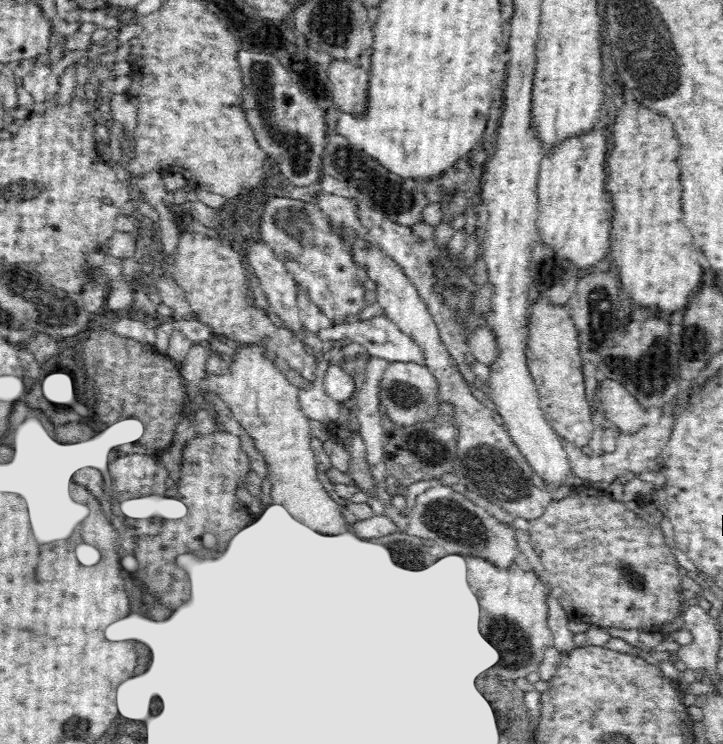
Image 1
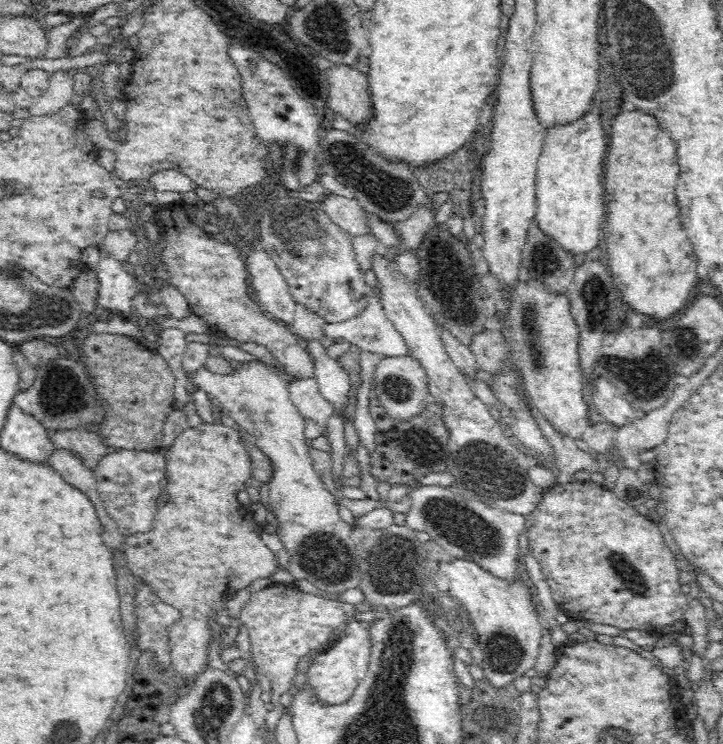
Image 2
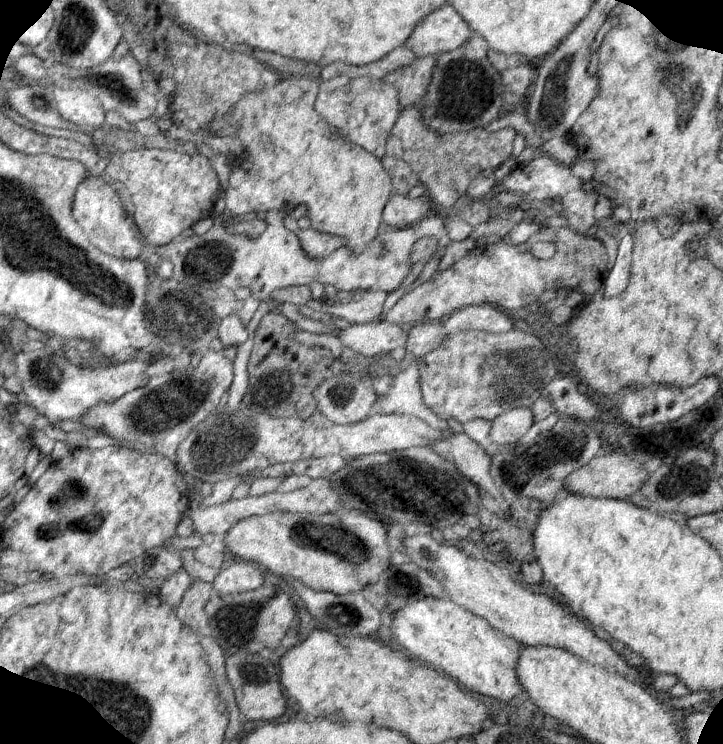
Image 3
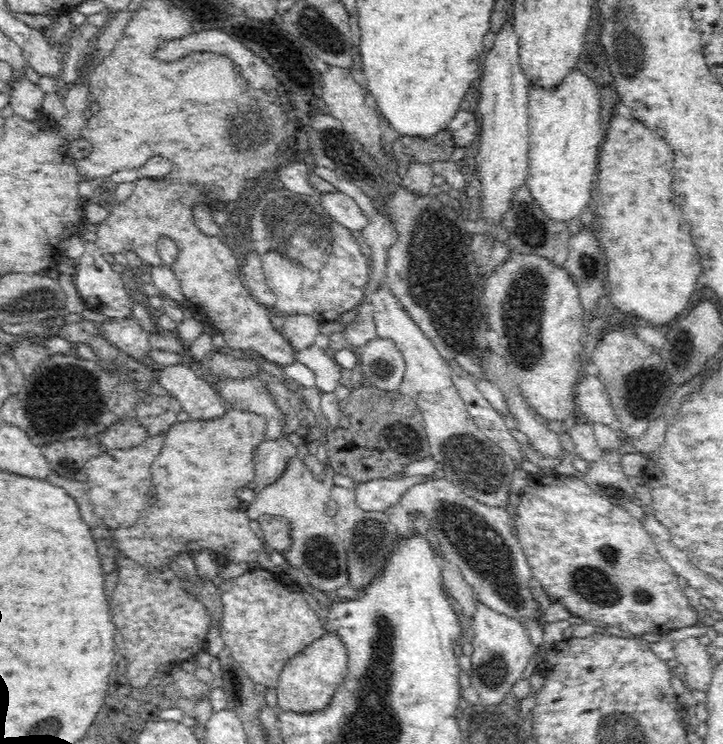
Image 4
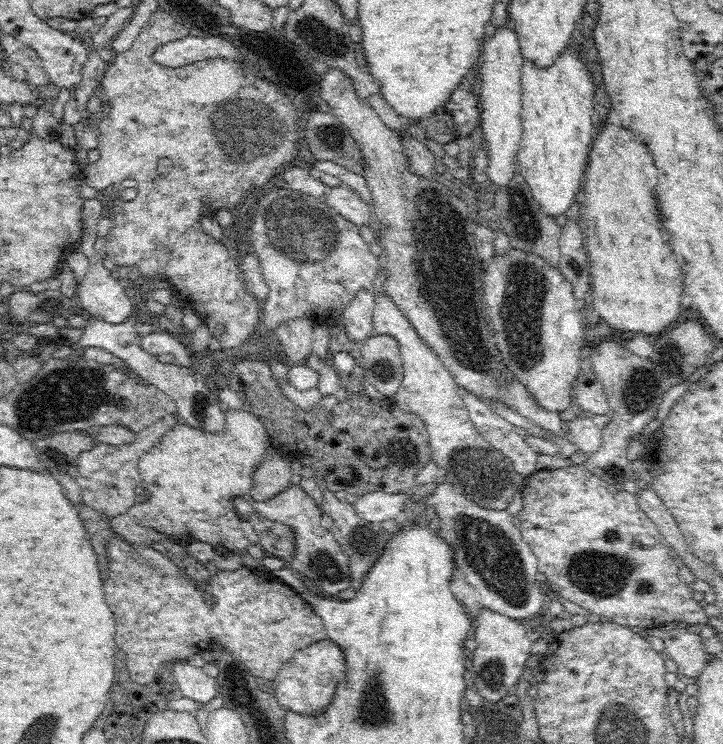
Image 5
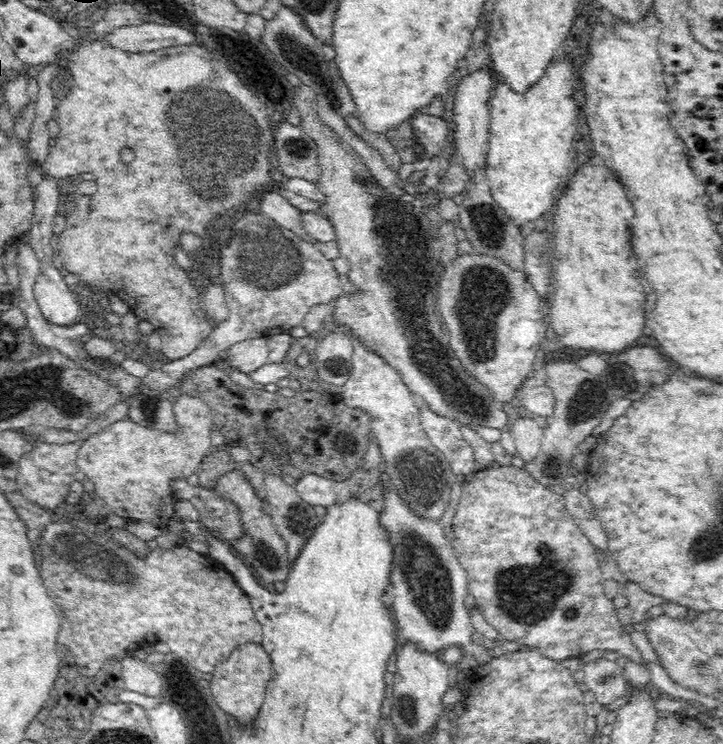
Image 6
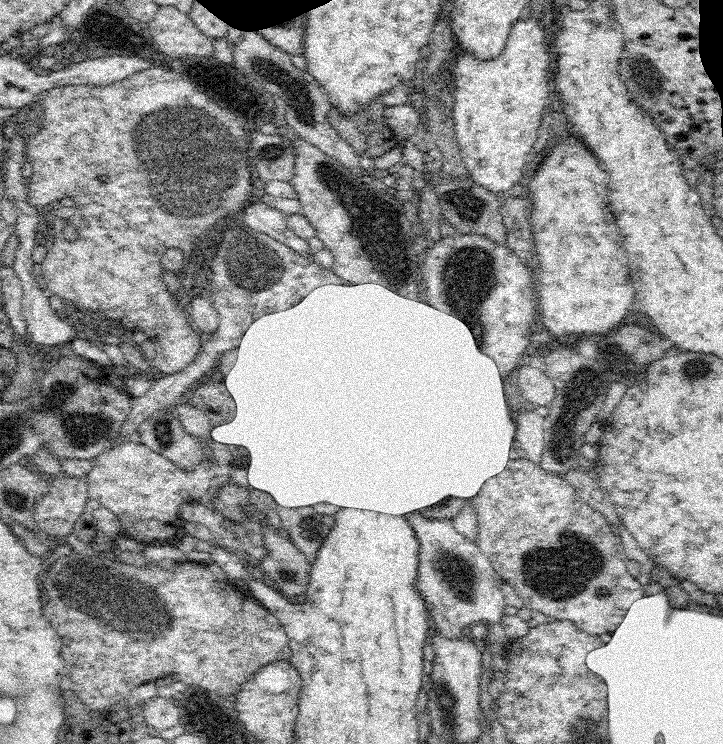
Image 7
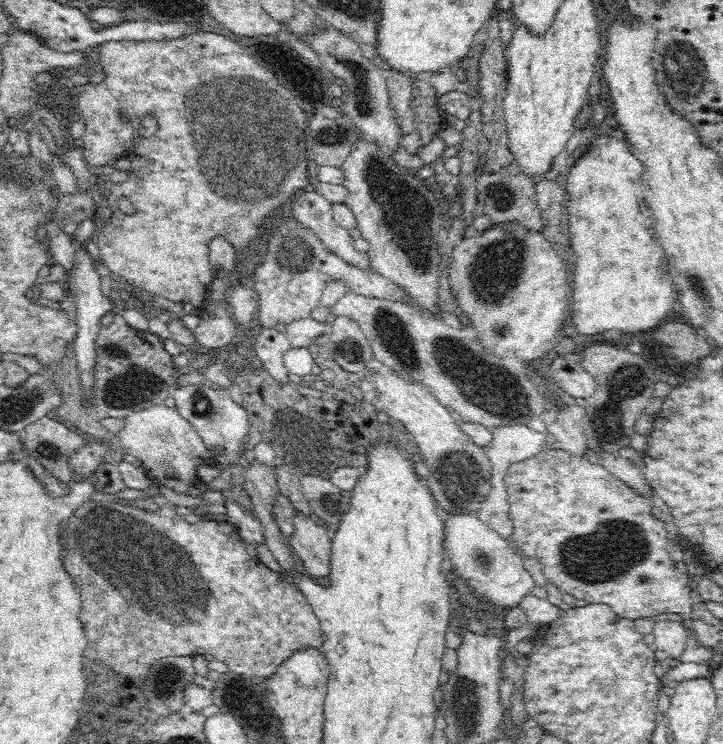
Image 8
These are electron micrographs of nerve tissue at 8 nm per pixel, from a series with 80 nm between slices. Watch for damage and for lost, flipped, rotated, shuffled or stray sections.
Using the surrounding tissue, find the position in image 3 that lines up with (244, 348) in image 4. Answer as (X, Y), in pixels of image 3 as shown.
(429, 272)

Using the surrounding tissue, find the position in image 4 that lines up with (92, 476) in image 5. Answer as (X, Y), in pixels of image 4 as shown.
(95, 485)

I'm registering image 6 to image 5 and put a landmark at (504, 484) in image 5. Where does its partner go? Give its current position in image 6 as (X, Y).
(446, 488)

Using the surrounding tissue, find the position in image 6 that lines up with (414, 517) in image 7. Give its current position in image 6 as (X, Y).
(393, 515)

